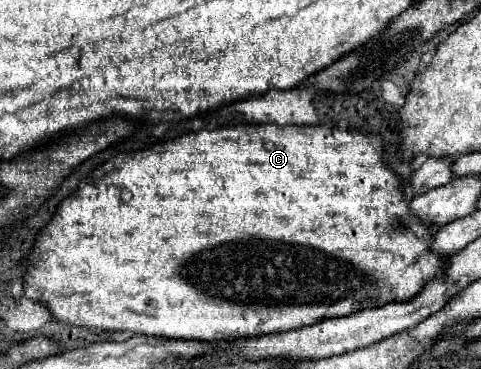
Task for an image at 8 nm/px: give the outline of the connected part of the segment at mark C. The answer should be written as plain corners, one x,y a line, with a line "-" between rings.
237,124
214,130
201,129
198,132
190,132
174,139
166,140
164,144
155,144
148,150
140,150
136,154
120,154
114,160
102,164
78,185
78,192
70,198
66,198
58,212
54,214
52,222
46,226
46,230
38,236
34,250
30,254
32,266
28,268
24,276
24,294
30,300
42,300
48,304
52,316
56,316
62,322
92,328
92,330
128,330
134,334
146,334
146,336
164,336
164,338
184,338
184,340
202,340
202,342
220,342
220,340
238,340
238,338
250,338
258,334
272,334
272,332
284,332
284,330
296,330
302,326
310,326
328,318
340,318
348,316
352,312
364,310
364,308
378,308
390,302
408,302
414,296
420,294
420,290
426,286
426,282
434,278
444,278
448,256
434,254
432,242
432,226
426,226
420,218
416,218
410,210
410,202
404,196
404,184
400,174
396,174
386,162
384,162
384,144
378,134
364,134
360,130
342,130
342,128
330,128
326,124
314,124
314,126
278,126
278,124

